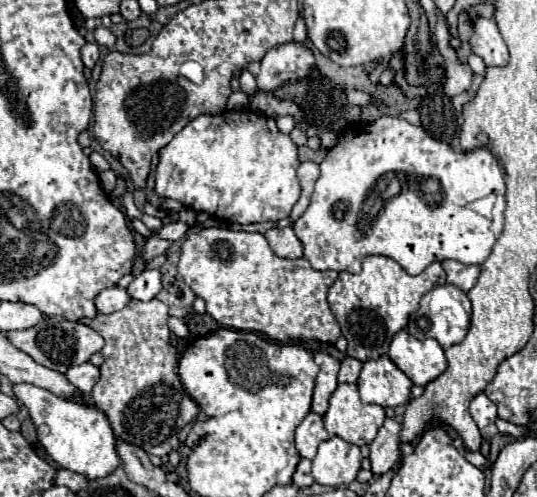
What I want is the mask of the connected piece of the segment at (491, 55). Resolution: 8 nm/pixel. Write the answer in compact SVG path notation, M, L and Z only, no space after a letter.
M479 19L469 43L473 53L479 55L487 67L503 67L509 63L507 45L493 19Z

